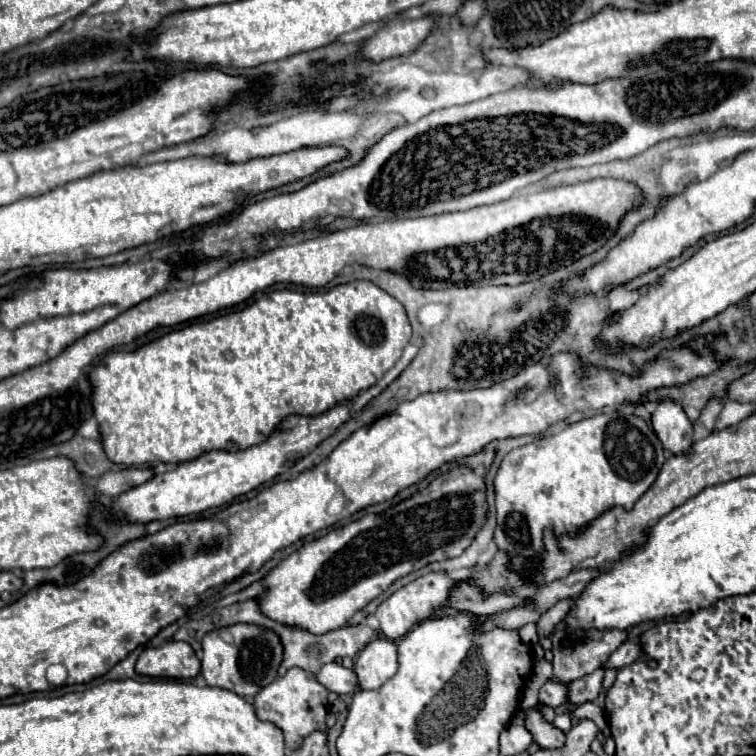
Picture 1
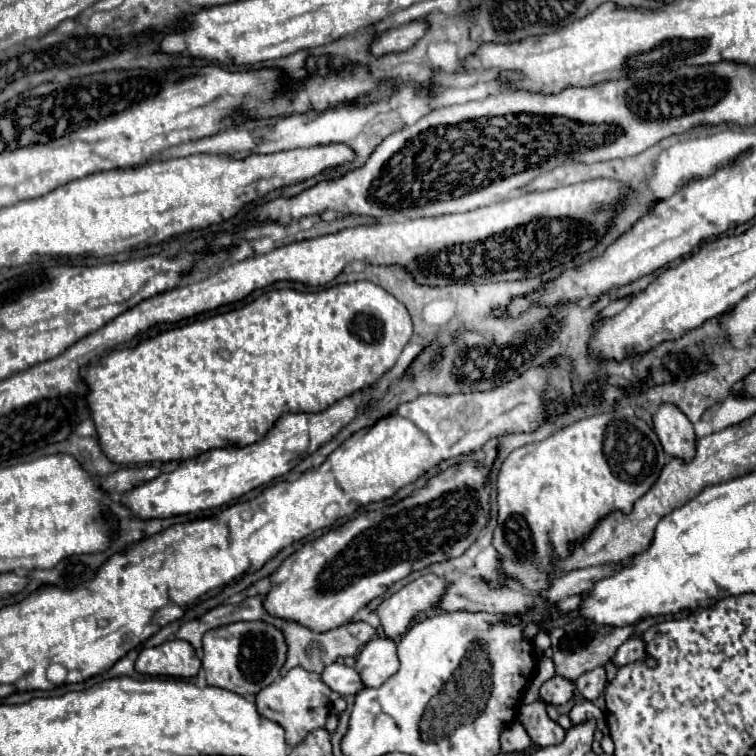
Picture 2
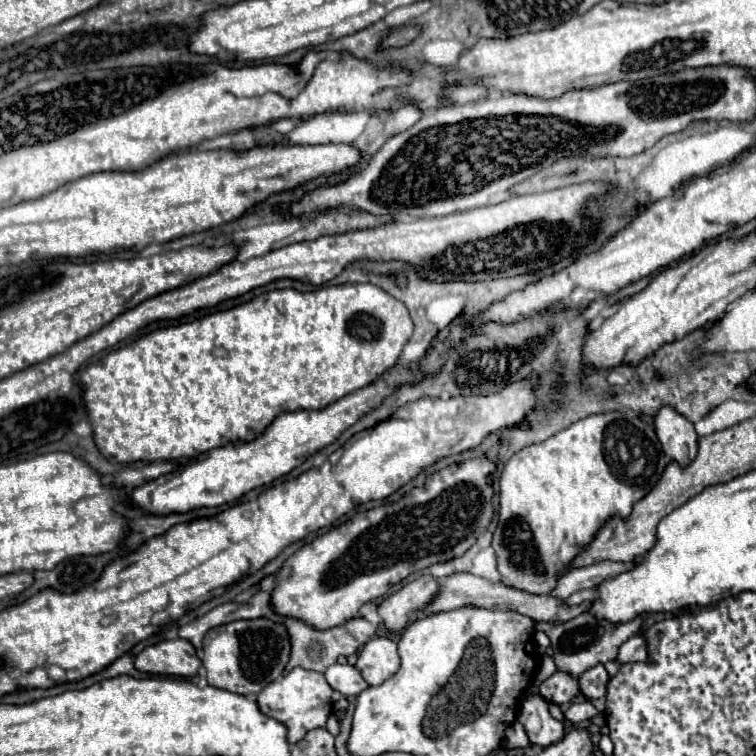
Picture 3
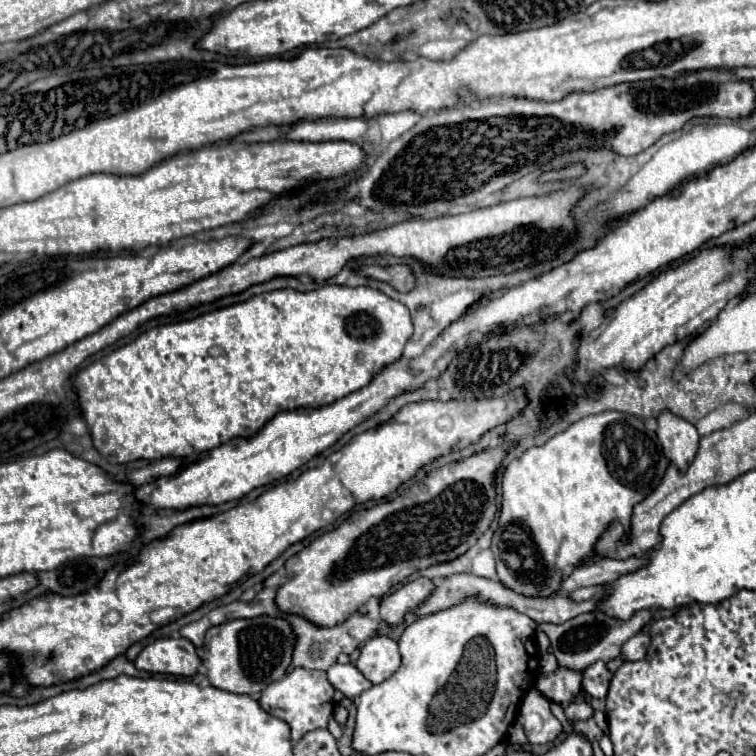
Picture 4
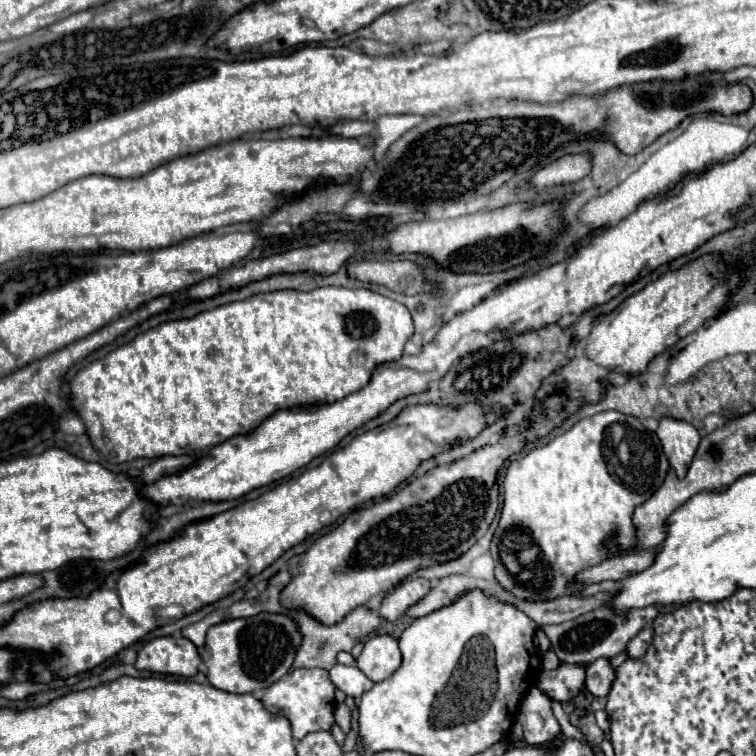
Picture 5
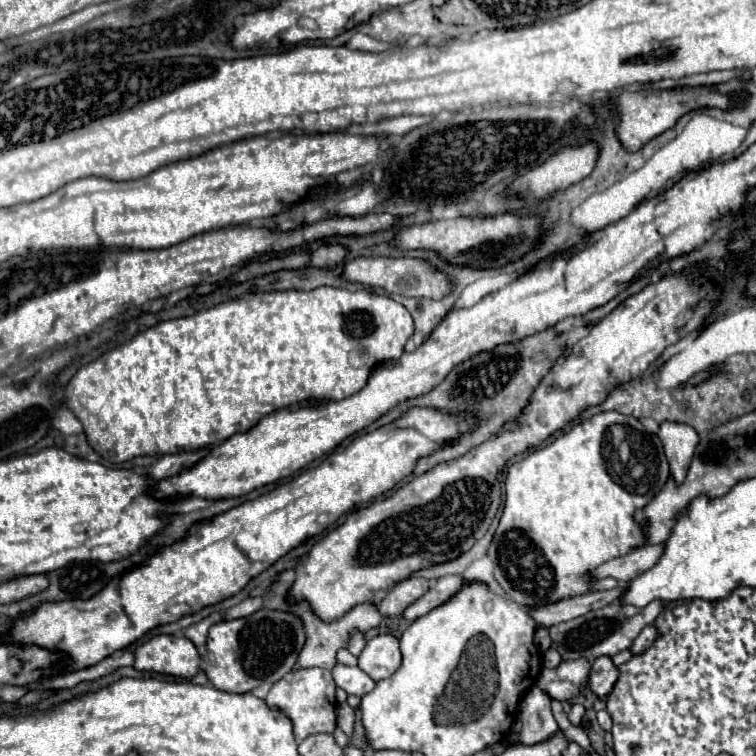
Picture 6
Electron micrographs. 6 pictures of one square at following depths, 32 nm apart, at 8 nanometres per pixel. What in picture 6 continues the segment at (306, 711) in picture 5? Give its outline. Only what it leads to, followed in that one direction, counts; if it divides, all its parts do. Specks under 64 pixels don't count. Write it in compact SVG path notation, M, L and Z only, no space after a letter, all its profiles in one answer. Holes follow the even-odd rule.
M304 668L304 670L294 670L288 678L278 680L268 696L266 704L270 708L276 708L284 712L292 722L294 722L294 736L296 740L304 740L306 736L312 734L334 734L336 728L336 684L332 678L330 670L324 668Z

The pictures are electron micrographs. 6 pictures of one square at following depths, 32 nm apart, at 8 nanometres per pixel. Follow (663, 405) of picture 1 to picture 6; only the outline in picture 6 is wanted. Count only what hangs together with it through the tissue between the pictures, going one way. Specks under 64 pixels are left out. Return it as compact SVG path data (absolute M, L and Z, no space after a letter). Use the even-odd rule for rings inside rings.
M662 422L658 430L658 438L664 444L664 454L670 464L670 476L676 484L682 484L698 444L698 434L688 424L676 422Z

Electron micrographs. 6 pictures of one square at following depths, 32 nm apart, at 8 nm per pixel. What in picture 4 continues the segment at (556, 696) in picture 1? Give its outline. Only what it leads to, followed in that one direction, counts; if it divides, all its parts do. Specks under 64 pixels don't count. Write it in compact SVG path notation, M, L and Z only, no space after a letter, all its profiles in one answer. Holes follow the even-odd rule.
M558 668L556 672L542 674L536 688L552 702L572 702L582 690L582 672L574 672L574 668Z

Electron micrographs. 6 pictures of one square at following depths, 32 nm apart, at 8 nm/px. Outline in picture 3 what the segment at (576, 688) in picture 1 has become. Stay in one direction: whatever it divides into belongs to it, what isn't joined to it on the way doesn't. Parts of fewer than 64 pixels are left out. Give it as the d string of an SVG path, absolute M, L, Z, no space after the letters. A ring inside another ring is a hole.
M596 664L594 668L586 670L580 676L580 690L588 698L602 698L602 696L606 696L608 680L610 680L610 676L608 676L606 668L602 664Z

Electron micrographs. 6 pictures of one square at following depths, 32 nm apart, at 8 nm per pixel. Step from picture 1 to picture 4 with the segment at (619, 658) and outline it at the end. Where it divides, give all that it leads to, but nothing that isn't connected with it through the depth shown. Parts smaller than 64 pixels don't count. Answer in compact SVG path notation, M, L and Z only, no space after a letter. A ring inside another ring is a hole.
M648 630L638 632L632 636L624 646L622 646L622 658L624 660L642 660L646 656L646 648L650 644L650 634Z

